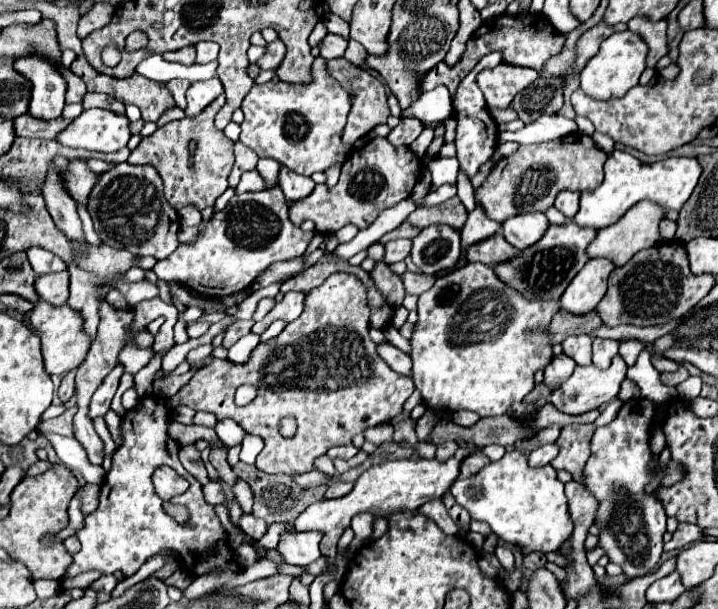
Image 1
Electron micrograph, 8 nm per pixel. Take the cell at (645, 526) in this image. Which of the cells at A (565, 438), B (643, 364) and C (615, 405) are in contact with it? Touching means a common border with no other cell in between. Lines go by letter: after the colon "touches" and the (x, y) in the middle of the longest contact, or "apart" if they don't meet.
A: touches (589, 456)
B: touches (649, 400)
C: touches (613, 419)

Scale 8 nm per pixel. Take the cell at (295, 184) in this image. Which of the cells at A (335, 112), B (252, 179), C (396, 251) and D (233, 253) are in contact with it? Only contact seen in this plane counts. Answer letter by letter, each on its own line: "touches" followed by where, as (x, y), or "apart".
A: touches (295, 172)
B: apart
C: apart
D: touches (283, 195)

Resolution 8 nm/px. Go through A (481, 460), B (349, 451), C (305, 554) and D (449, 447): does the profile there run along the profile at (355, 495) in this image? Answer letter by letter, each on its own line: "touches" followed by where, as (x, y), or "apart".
A: touches (462, 463)
B: apart
C: touches (311, 530)
D: touches (446, 458)

